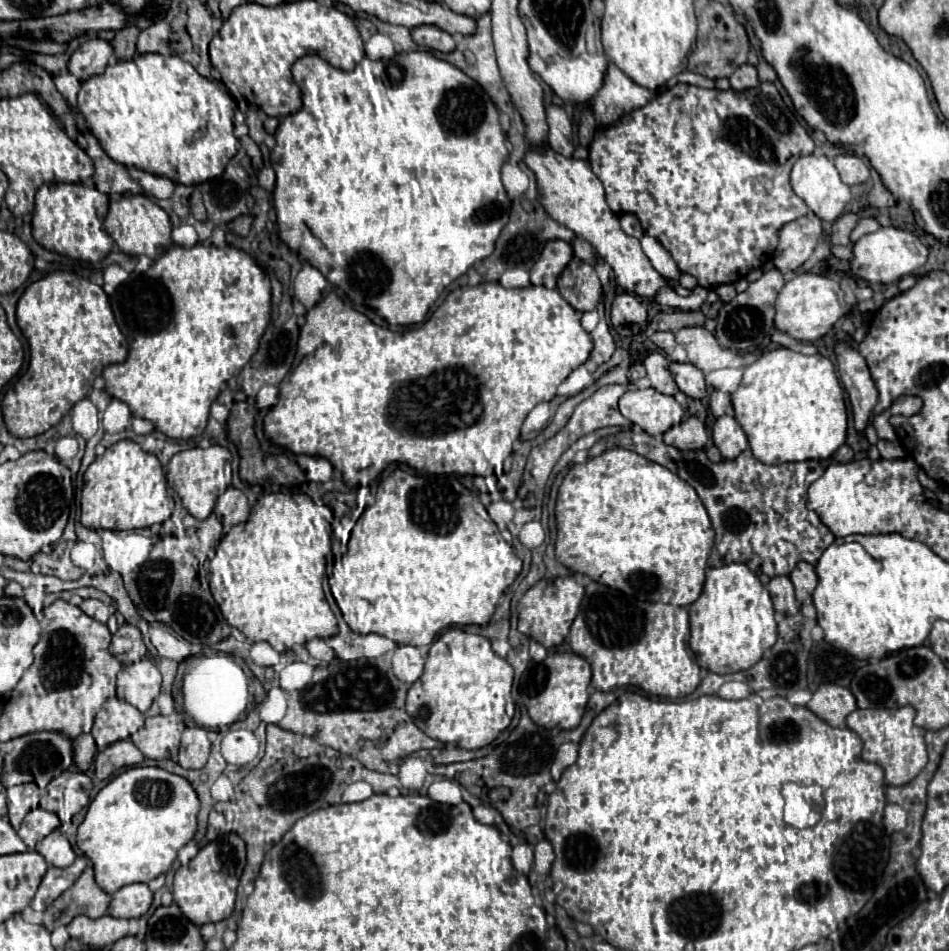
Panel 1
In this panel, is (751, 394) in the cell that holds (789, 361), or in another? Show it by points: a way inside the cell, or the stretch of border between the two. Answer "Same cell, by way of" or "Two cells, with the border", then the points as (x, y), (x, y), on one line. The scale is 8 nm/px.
Same cell, by way of (761, 371)

